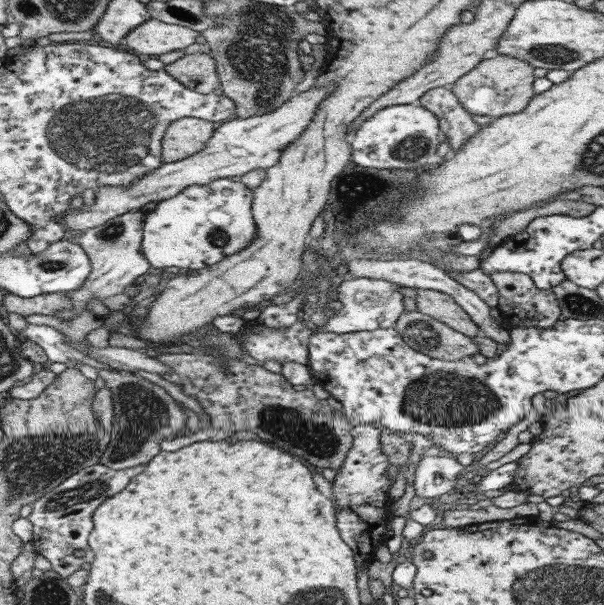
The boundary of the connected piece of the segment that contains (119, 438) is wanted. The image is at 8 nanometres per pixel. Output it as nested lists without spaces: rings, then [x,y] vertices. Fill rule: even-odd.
[[[106,368],[99,371],[99,376],[104,380],[105,386],[112,390],[115,400],[115,420],[113,430],[110,432],[113,439],[102,455],[100,460],[102,464],[114,470],[146,464],[160,451],[159,442],[183,434],[186,416],[160,386],[134,374],[124,371],[114,373]]]

